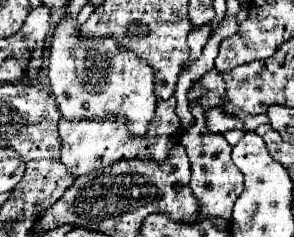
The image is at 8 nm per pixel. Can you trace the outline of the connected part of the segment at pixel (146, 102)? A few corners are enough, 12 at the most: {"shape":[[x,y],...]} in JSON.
{"shape":[[57,24],[49,84],[63,118],[123,118],[145,138],[153,68]]}

